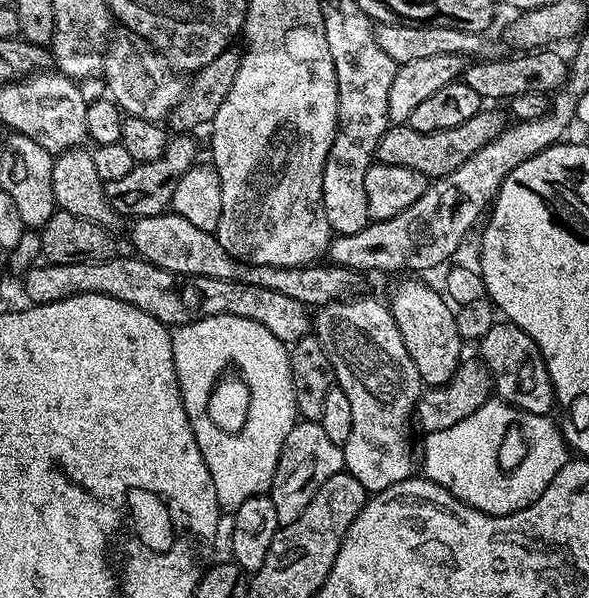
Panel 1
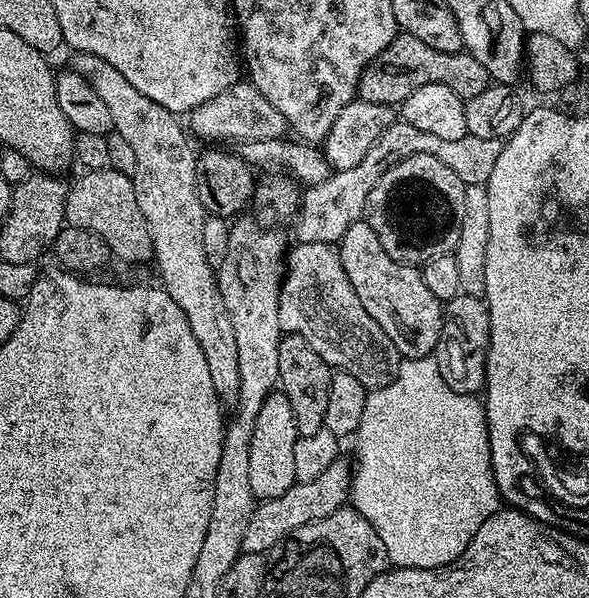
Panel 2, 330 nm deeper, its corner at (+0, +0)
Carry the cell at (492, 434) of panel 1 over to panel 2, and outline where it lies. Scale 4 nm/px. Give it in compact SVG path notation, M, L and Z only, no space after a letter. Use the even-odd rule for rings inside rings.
M435 355L413 360L401 359L394 382L369 391L366 407L362 409L362 422L356 431L354 443L356 443L356 460L354 459L350 504L351 507L359 510L362 518L366 518L366 522L370 522L370 526L374 526L378 538L382 538L382 546L386 546L389 565L397 568L445 568L447 564L452 564L464 553L466 546L470 546L474 534L478 534L478 526L482 526L486 518L493 516L502 507L500 491L496 485L496 475L492 473L490 438L483 403L476 396L458 394L458 390L450 390L450 386L446 386L438 370Z

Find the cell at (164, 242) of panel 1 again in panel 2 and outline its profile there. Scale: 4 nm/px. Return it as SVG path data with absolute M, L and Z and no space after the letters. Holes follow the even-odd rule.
M110 167L102 170L84 170L79 174L81 176L76 181L71 181L68 190L65 221L73 228L85 228L98 234L98 238L102 238L102 242L106 242L109 253L115 259L117 256L118 259L125 260L128 264L140 264L143 260L151 261L153 255L150 230L146 226L146 218L142 218L142 210L138 210L138 198L134 198L131 176Z

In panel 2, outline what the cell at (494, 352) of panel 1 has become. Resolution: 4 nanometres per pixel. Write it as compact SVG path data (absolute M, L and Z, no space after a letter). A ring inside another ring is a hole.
M461 294L447 301L443 309L444 321L434 353L438 370L450 390L458 390L458 394L476 396L483 389L486 378L486 358L490 342L488 305L479 296Z

